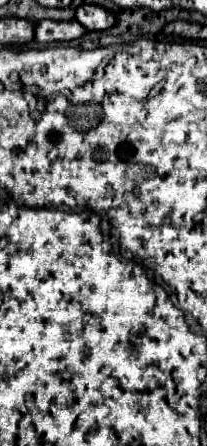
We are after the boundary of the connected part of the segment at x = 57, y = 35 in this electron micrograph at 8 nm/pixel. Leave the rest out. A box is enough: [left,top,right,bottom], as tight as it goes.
[35,20,87,44]

